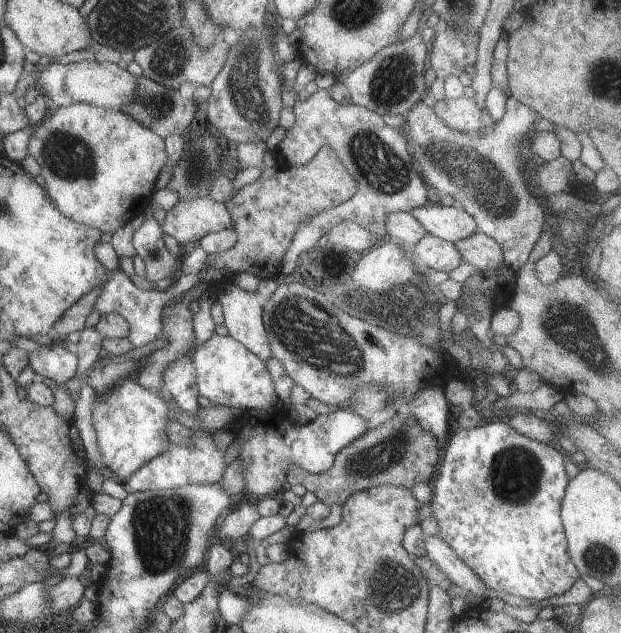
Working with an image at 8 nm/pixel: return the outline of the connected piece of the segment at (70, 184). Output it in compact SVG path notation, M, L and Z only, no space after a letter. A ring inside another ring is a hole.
M70 103L64 107L53 108L48 117L38 126L33 126L33 132L29 139L29 146L27 154L33 156L36 162L42 169L42 178L44 178L44 186L46 186L46 193L52 200L57 210L61 212L65 218L69 220L87 225L88 227L96 228L102 234L107 232L116 233L122 226L125 226L136 216L141 216L150 208L153 194L156 192L156 180L161 168L167 162L167 155L165 152L164 138L158 137L158 134L152 132L148 128L139 124L134 118L126 115L120 110L106 109L103 107L94 107L87 103Z

